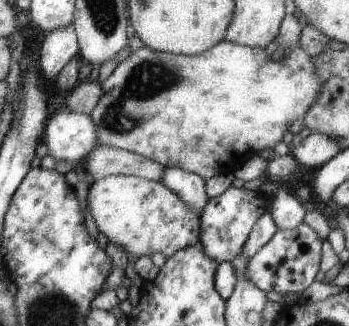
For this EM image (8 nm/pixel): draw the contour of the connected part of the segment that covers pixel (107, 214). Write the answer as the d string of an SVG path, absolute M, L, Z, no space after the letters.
M133 175L90 180L87 202L99 232L131 256L151 257L161 252L168 259L200 240L200 215L161 181Z

